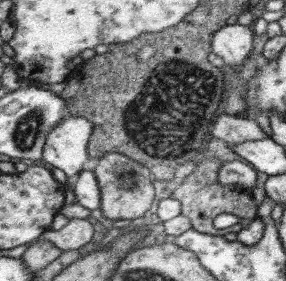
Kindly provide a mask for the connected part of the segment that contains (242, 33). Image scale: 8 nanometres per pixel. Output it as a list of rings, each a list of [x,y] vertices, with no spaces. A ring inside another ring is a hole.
[[[238,23],[218,28],[209,37],[210,51],[220,56],[226,67],[237,71],[246,62],[255,40],[248,27]]]

